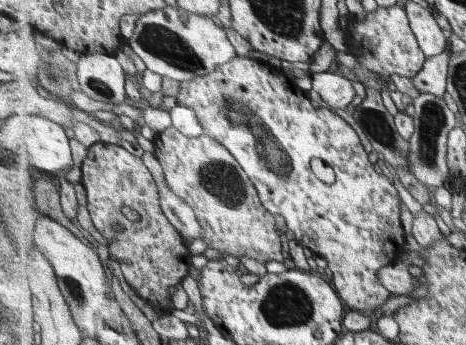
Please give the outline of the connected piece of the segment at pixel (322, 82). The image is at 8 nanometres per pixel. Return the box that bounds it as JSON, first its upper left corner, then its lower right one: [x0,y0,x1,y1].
[309,70,356,110]

